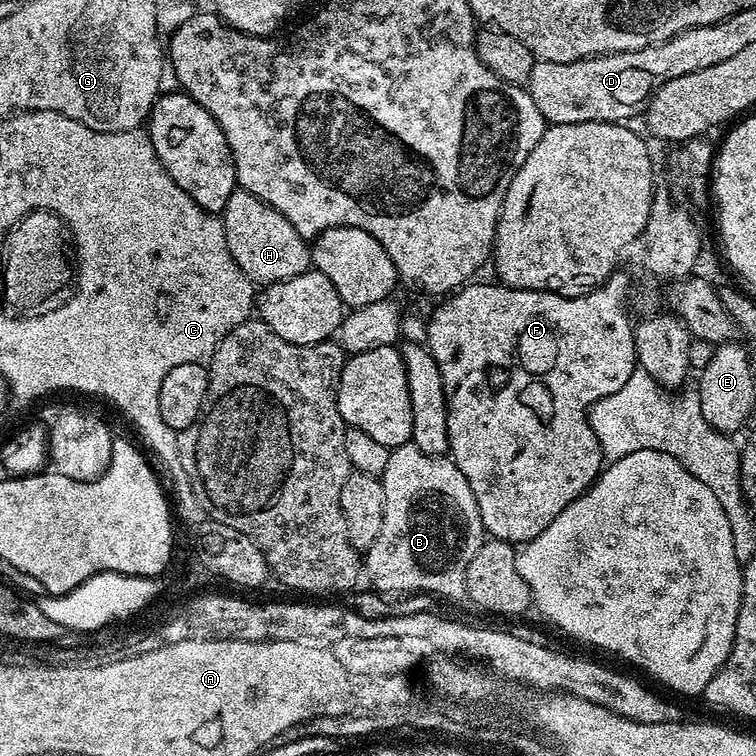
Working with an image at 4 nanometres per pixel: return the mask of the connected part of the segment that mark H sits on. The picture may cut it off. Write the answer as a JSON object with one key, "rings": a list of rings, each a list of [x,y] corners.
{"rings":[[[237,187],[226,198],[222,213],[226,246],[238,262],[242,274],[252,279],[253,285],[267,286],[286,282],[312,268],[312,250],[307,239],[286,220],[278,209],[258,199],[246,189]]]}

